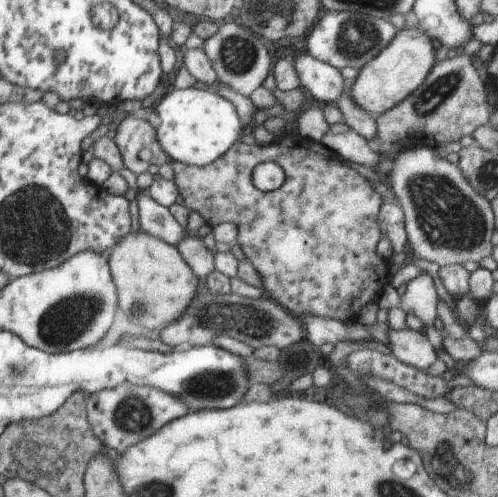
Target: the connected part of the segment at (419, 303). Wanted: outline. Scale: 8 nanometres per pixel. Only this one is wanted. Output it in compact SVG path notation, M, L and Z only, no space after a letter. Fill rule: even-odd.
M425 272L418 274L414 280L410 280L407 284L408 289L402 296L400 308L406 312L406 315L413 314L423 322L426 330L424 333L428 336L428 340L432 342L432 346L438 354L438 359L445 362L447 369L452 370L455 360L448 356L448 352L444 350L444 342L441 332L436 330L434 322L437 319L437 304L439 302L436 293L436 284L432 276Z

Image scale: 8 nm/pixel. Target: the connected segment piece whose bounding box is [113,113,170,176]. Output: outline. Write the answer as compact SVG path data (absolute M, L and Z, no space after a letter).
M130 113L119 123L113 140L122 154L126 169L138 176L170 161L160 147L156 130L150 122Z

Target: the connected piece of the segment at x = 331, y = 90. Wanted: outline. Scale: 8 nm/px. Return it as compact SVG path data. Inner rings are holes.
M300 51L293 62L300 85L315 104L336 104L346 92L344 78L330 63L313 58L306 51Z

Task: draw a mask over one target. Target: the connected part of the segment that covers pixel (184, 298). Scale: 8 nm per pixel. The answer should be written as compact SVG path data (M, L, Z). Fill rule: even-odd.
M128 232L108 256L122 312L131 322L152 330L154 334L159 333L156 330L161 332L166 326L178 322L196 298L198 278L178 248L148 232Z

